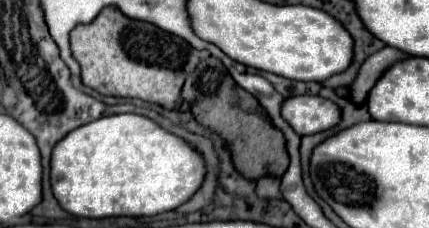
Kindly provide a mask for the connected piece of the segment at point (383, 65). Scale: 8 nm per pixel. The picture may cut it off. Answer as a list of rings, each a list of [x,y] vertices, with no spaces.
[[[384,47],[380,49],[378,53],[374,53],[372,57],[368,57],[362,67],[360,67],[360,73],[356,77],[356,81],[352,83],[350,87],[350,97],[354,103],[362,103],[364,97],[368,95],[368,91],[376,85],[376,81],[380,79],[380,75],[392,67],[394,63],[402,61],[402,59],[408,59],[410,55],[400,51],[400,49],[394,49],[394,47]]]

